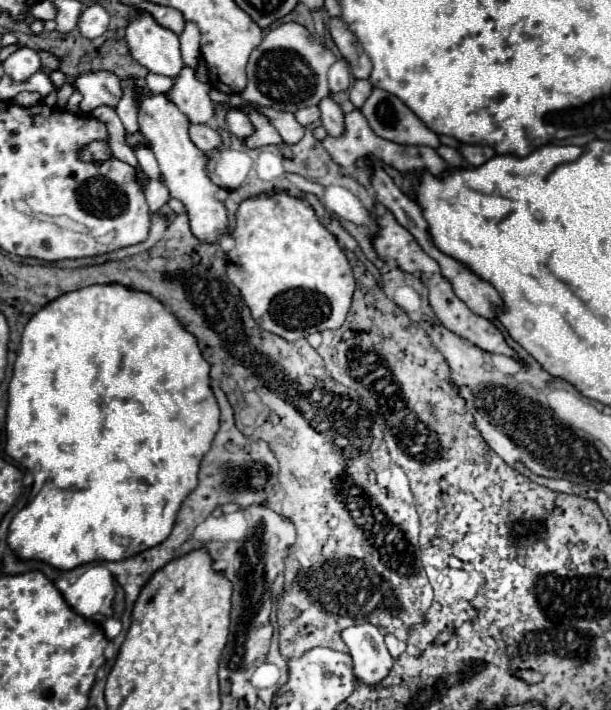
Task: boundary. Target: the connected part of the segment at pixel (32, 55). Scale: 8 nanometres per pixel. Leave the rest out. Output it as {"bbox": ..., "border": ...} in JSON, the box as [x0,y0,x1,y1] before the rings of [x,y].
{"bbox":[2,48,40,82],"border":[[[20,48],[14,54],[10,54],[2,62],[2,66],[4,66],[4,72],[14,82],[22,82],[30,78],[32,74],[36,74],[36,70],[40,70],[40,56],[32,48]]]}

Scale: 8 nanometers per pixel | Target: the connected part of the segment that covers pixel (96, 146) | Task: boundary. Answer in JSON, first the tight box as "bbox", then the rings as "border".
{"bbox":[80,142,110,162],"border":[[[92,142],[80,154],[80,158],[88,160],[88,162],[102,162],[108,156],[110,156],[110,148],[106,142]]]}

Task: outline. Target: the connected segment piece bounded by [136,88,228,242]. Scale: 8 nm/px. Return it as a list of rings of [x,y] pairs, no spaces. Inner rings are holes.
[[[136,88],[136,102],[140,132],[150,142],[150,148],[156,154],[170,196],[178,198],[184,204],[190,216],[190,228],[194,236],[204,242],[220,240],[226,234],[228,226],[226,208],[220,200],[214,198],[218,186],[214,186],[206,176],[206,154],[198,150],[188,136],[188,118],[178,110],[178,106],[172,100],[166,98],[166,94],[144,94],[142,88]]]

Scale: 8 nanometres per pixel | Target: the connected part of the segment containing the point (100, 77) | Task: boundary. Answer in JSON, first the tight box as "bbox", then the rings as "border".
{"bbox":[76,72,124,114],"border":[[[108,72],[82,74],[76,80],[76,90],[82,92],[82,96],[84,96],[84,100],[80,102],[82,114],[90,114],[98,106],[116,108],[116,104],[120,102],[120,98],[124,94],[120,80]]]}

